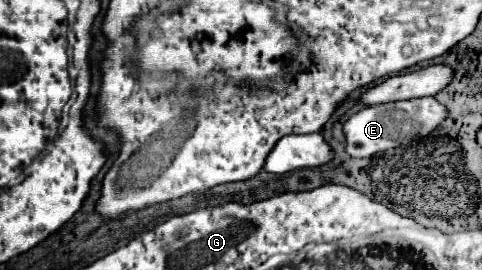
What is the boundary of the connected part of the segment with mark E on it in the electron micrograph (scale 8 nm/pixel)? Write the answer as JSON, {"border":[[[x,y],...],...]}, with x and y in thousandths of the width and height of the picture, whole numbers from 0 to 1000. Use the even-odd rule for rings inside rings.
{"border":[[[867,363],[867,370],[809,378],[809,385],[751,400],[714,452],[722,578],[759,585],[759,578],[776,578],[780,563],[797,563],[805,548],[846,533],[859,511],[880,511],[905,467],[913,467],[921,437],[925,437],[925,400],[905,363]]]}

